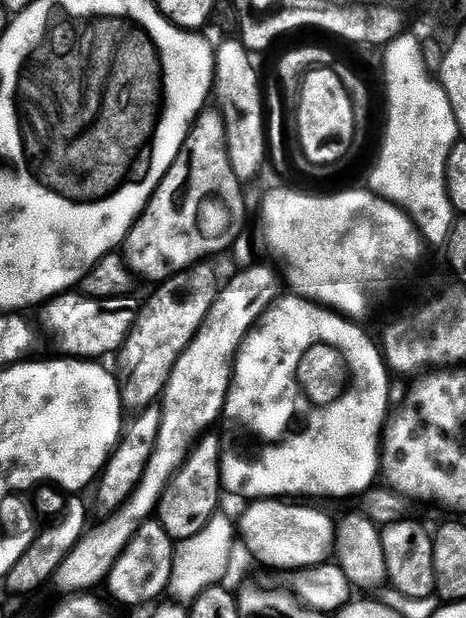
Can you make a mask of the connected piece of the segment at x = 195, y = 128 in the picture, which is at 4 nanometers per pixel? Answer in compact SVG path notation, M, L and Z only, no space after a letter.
M215 110L200 112L181 146L181 154L177 154L173 166L167 169L147 209L127 235L128 268L140 281L162 282L187 271L202 258L210 257L207 256L210 252L230 249L247 218L243 188L230 165L223 117Z

